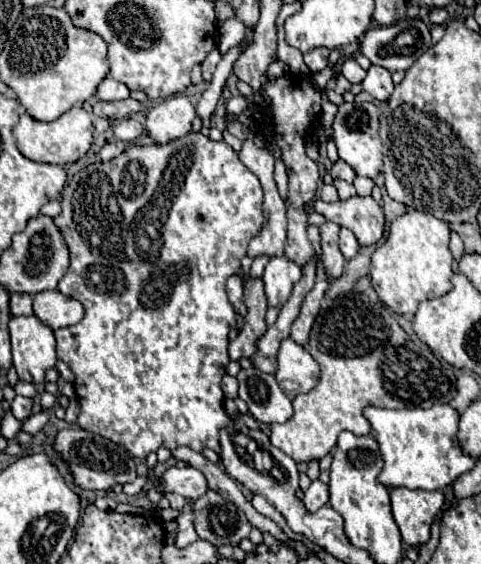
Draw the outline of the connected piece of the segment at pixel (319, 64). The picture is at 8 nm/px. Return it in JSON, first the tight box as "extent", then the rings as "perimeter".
{"extent":[303,49,329,71],"perimeter":[[[311,49],[311,53],[305,53],[303,59],[305,59],[305,65],[311,69],[311,71],[321,71],[327,67],[327,57],[329,57],[329,49]]]}

